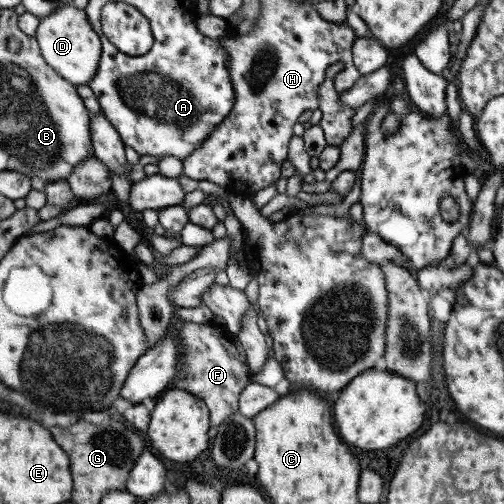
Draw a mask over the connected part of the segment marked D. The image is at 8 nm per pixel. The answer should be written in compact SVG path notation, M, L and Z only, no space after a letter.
M72 2L59 6L51 14L40 18L33 36L44 61L61 78L68 80L73 86L88 84L97 68L102 46L94 28L89 26L84 10L75 8Z

